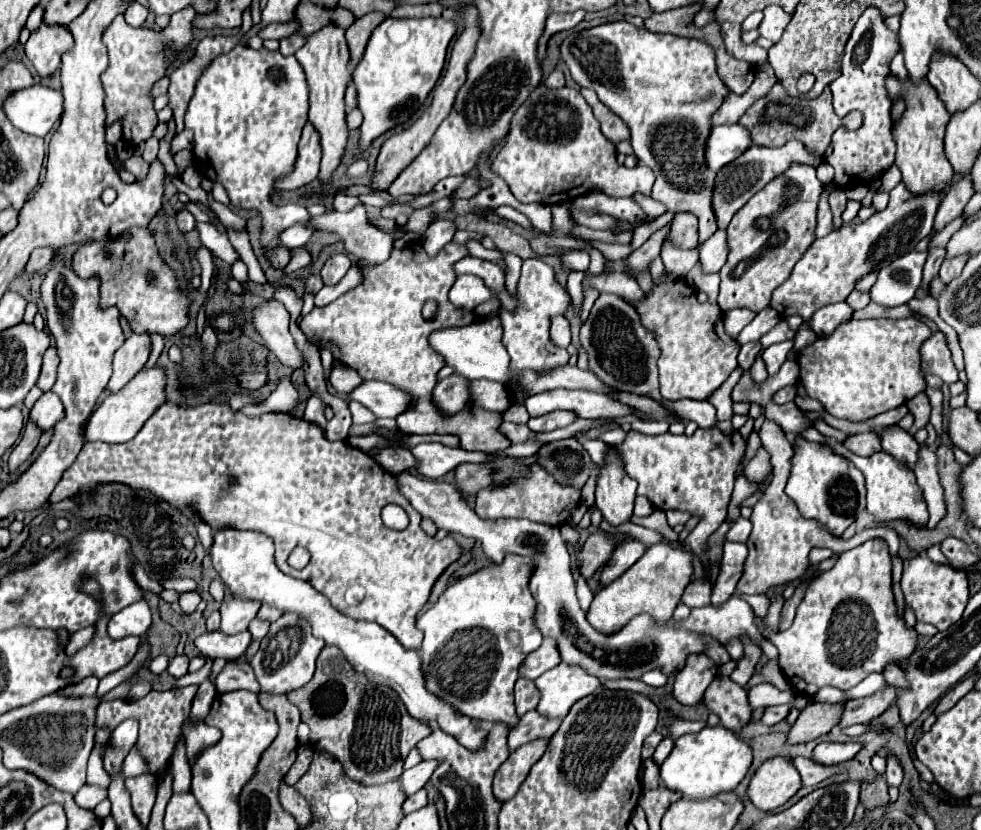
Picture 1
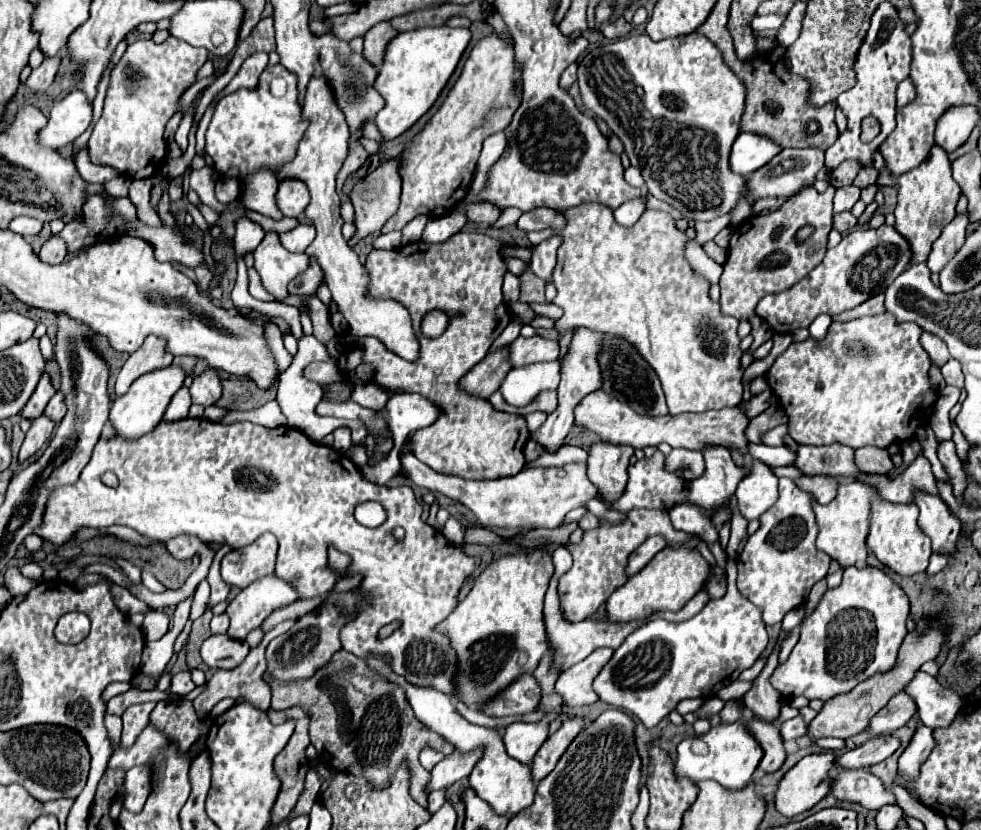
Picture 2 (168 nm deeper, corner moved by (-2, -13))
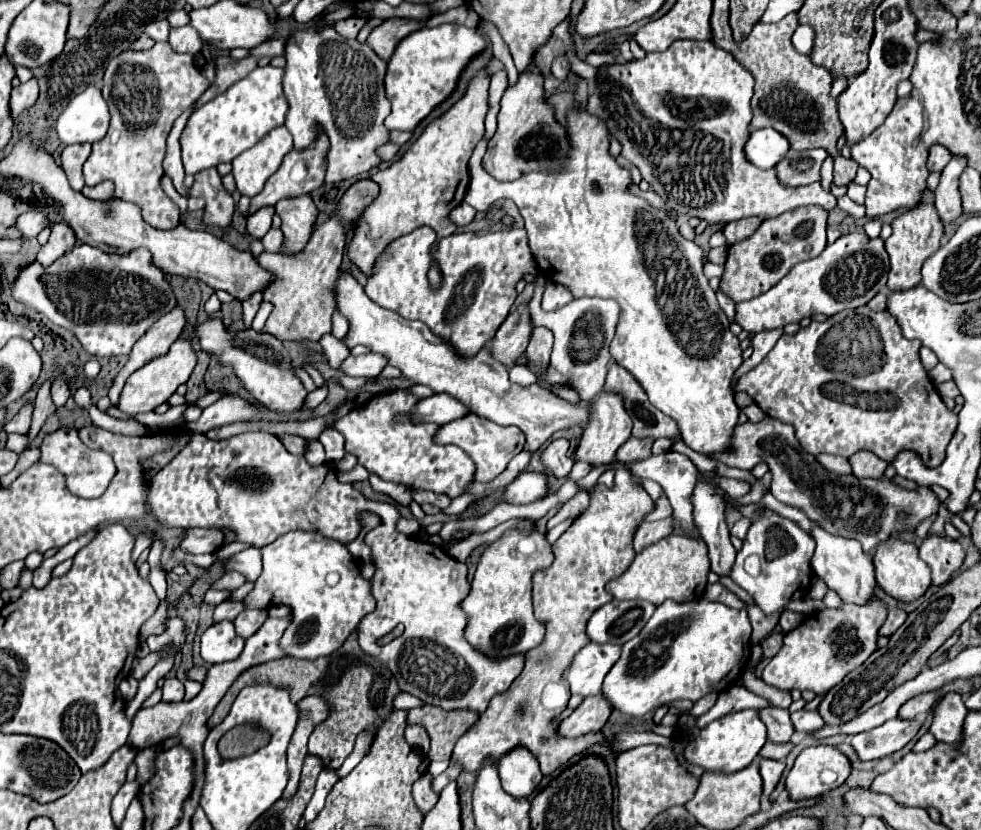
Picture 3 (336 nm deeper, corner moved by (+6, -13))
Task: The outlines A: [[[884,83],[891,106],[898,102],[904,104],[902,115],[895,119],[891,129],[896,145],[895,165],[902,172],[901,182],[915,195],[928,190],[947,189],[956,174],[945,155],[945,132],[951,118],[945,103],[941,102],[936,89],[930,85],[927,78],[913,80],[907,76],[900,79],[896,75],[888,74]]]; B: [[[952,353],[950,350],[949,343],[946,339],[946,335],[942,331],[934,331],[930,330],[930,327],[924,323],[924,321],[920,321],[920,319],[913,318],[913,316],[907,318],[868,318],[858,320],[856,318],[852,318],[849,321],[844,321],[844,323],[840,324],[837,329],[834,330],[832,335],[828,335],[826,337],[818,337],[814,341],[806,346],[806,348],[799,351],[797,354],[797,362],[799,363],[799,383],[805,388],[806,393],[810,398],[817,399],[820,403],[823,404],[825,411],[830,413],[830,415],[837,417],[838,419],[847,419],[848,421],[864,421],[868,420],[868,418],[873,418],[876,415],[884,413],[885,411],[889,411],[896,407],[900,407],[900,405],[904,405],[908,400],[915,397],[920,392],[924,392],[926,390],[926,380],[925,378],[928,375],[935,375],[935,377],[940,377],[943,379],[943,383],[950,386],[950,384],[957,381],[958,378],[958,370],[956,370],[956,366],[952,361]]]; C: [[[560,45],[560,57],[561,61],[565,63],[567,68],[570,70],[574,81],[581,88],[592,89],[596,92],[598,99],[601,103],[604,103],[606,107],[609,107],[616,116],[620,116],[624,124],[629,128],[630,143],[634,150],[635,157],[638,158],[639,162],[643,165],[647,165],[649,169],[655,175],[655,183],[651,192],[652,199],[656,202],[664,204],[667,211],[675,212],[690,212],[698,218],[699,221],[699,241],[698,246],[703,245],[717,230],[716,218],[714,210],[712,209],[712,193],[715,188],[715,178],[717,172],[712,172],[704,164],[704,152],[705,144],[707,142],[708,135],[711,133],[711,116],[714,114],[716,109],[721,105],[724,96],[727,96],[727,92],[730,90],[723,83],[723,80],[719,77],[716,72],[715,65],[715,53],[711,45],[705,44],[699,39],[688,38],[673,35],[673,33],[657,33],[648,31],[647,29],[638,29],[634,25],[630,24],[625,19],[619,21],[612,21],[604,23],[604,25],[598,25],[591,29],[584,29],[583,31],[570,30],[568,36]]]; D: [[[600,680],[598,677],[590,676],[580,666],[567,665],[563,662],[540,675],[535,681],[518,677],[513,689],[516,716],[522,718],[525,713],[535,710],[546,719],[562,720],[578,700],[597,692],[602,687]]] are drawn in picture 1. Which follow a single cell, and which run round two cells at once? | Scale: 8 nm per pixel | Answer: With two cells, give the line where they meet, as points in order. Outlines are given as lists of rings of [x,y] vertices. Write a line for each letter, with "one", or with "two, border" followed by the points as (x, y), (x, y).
A: one
B: two, border (933, 332), (919, 347), (920, 374), (924, 378)
C: one
D: two, border (534, 681), (539, 693), (535, 709)

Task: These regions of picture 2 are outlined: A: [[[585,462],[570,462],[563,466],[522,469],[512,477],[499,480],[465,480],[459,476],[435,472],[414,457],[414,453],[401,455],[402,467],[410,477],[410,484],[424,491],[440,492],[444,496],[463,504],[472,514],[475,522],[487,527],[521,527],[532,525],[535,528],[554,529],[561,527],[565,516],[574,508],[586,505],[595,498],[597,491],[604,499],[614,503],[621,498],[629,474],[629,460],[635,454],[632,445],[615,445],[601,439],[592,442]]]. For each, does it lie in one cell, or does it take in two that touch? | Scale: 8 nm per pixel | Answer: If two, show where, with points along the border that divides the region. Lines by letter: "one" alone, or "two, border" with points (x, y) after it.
A: two, border (587, 463), (586, 475), (597, 490)

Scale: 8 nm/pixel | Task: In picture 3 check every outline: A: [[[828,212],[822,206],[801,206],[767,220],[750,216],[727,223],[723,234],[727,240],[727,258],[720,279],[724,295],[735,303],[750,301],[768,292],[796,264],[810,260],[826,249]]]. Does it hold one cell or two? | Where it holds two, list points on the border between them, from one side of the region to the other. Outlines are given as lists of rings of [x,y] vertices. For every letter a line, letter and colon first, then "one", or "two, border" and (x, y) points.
A: two, border (763, 221), (745, 238), (727, 246)

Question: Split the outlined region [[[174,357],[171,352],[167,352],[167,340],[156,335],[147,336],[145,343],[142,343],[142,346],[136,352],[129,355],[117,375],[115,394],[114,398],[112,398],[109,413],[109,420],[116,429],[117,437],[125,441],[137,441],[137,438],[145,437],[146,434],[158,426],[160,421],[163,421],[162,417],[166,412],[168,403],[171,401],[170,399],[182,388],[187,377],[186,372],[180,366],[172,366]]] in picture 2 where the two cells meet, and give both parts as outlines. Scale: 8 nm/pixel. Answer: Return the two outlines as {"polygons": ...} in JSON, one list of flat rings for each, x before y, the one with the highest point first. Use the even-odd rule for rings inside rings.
{"polygons":[[[156,335,147,336,145,343,132,352,116,378,114,397,123,396,140,376,171,366,174,355,167,352,167,340]],[[166,366,143,374,130,385,126,394,112,398,109,420,116,429,117,437,137,441,137,438,145,437,154,430,163,421,170,399,182,388,186,377,186,372,180,366]]]}

